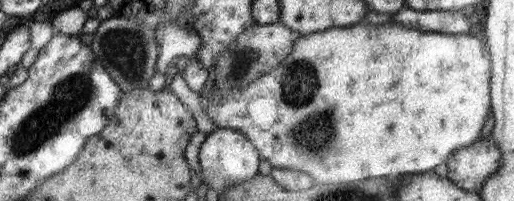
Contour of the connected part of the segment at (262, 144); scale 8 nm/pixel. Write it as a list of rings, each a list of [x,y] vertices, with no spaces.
[[[366,21],[350,27],[332,27],[327,31],[312,33],[309,35],[302,34],[298,42],[295,43],[294,50],[292,50],[291,54],[284,59],[284,62],[280,63],[279,66],[272,69],[272,71],[268,71],[268,74],[260,75],[260,78],[256,78],[255,82],[243,87],[232,87],[232,91],[230,91],[230,93],[226,93],[226,95],[222,95],[222,93],[220,93],[220,95],[216,95],[216,93],[214,93],[214,89],[212,89],[212,92],[208,94],[208,104],[206,104],[206,110],[204,110],[204,112],[208,112],[210,119],[212,119],[212,122],[214,122],[218,129],[235,129],[237,132],[243,133],[248,140],[251,140],[252,145],[259,150],[262,158],[267,160],[270,165],[272,165],[272,168],[284,168],[286,170],[306,172],[306,174],[312,176],[312,179],[318,185],[344,184],[356,182],[356,180],[367,179],[396,178],[400,175],[413,175],[428,171],[435,171],[444,167],[456,151],[475,144],[481,136],[482,128],[484,128],[484,124],[486,124],[487,116],[490,116],[491,109],[491,58],[488,58],[488,55],[489,52],[486,52],[484,44],[482,44],[478,38],[474,38],[474,36],[469,36],[468,34],[438,34],[438,32],[416,30],[395,23],[379,25],[370,24]]]

